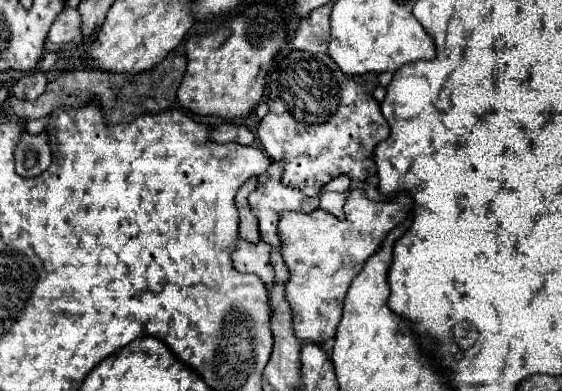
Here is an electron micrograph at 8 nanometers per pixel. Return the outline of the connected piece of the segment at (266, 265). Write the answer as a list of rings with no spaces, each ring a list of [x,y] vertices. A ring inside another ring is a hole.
[[[246,240],[238,242],[238,250],[232,254],[234,256],[234,268],[244,274],[256,274],[268,288],[274,286],[274,268],[268,260],[270,248],[264,242],[258,244],[248,244]]]

